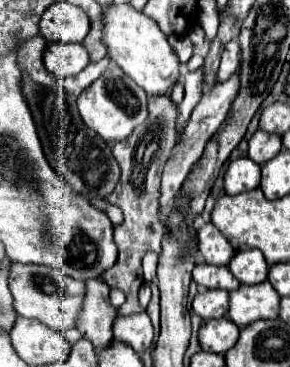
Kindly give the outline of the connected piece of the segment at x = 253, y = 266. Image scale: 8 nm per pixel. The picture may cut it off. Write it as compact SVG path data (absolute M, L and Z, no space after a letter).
M244 250L238 252L232 262L228 264L230 272L242 282L242 284L260 284L266 280L268 264L262 258L260 250Z

